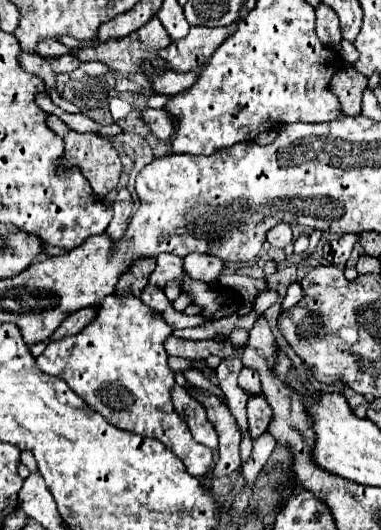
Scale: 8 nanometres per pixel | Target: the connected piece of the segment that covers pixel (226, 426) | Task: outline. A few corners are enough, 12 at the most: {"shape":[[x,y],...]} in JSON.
{"shape":[[187,384],[203,404],[219,434],[219,460],[203,480],[211,493],[213,478],[241,467],[243,432],[223,398]]}

